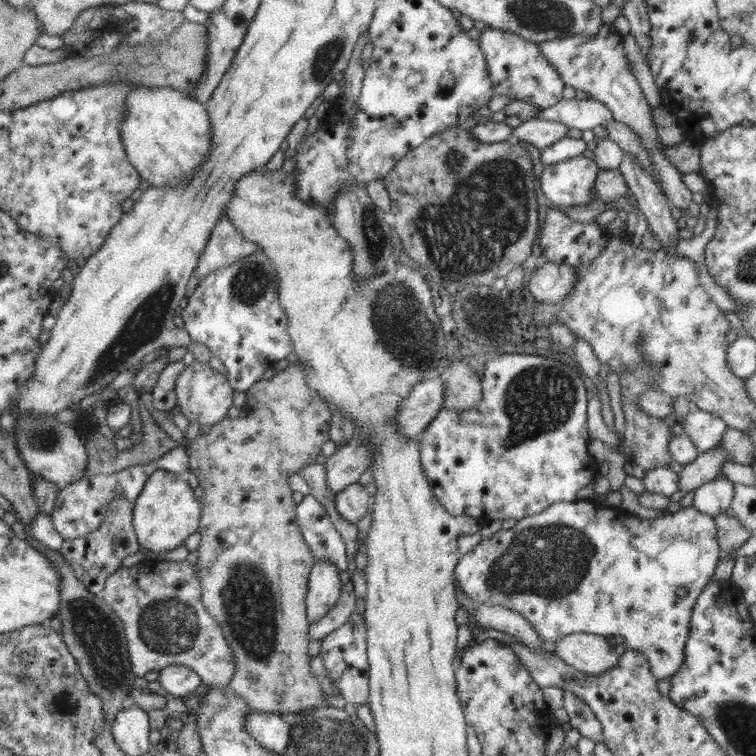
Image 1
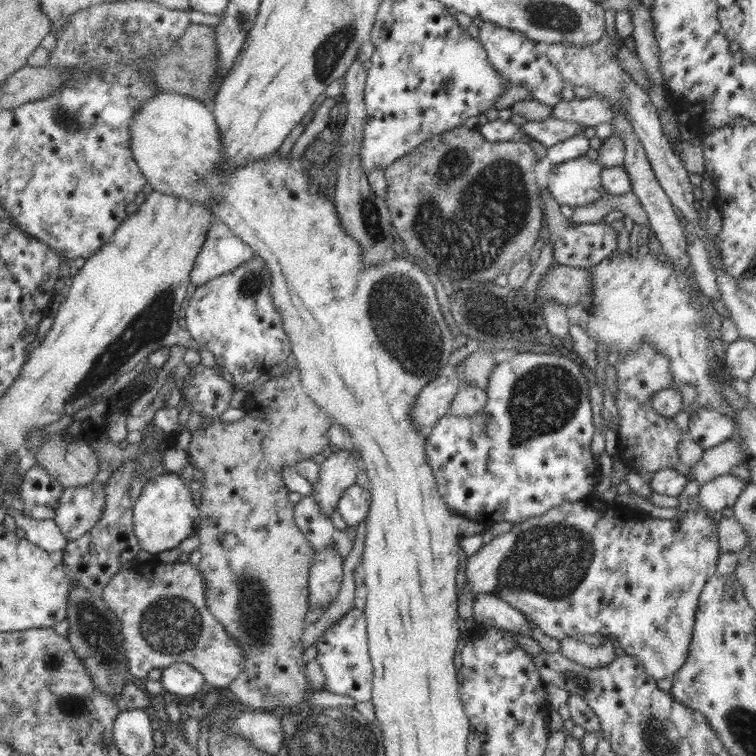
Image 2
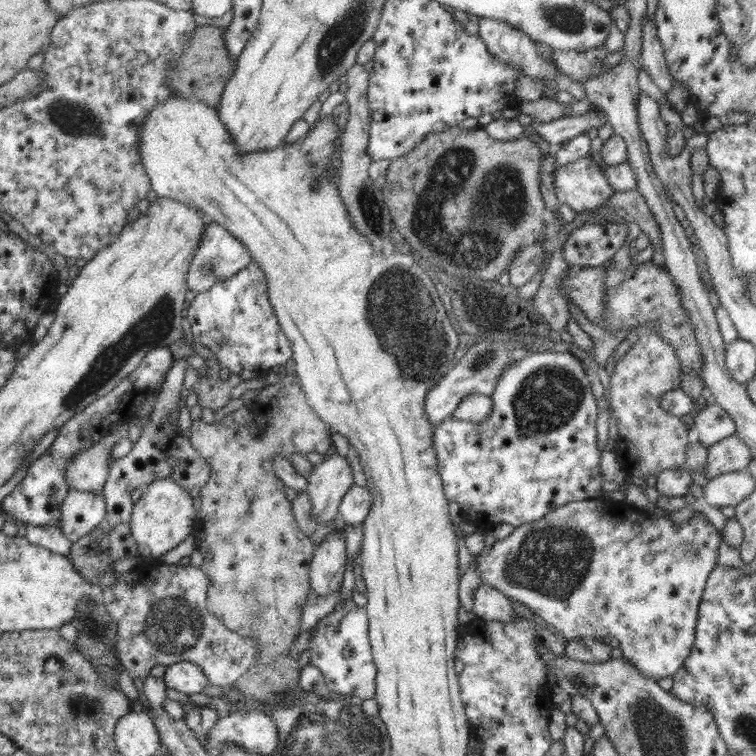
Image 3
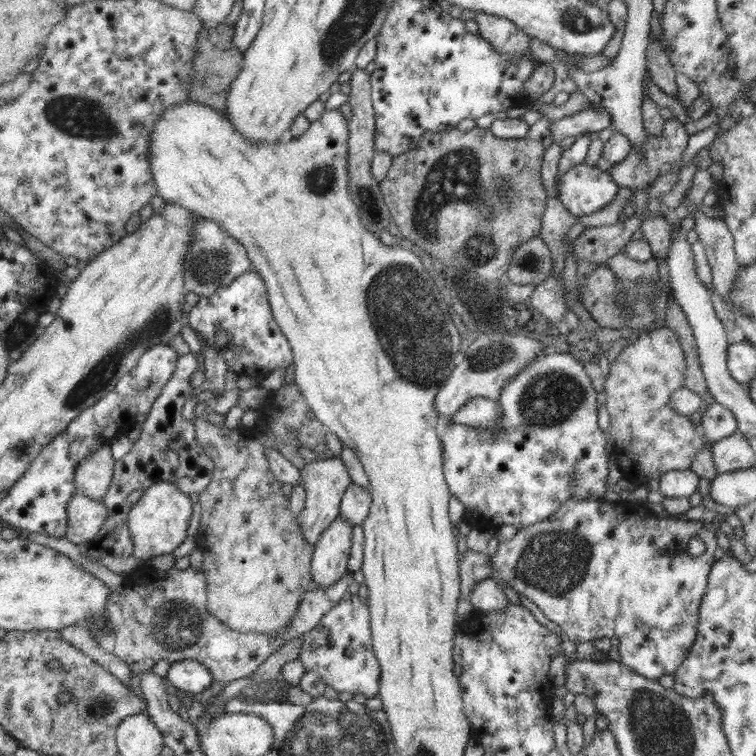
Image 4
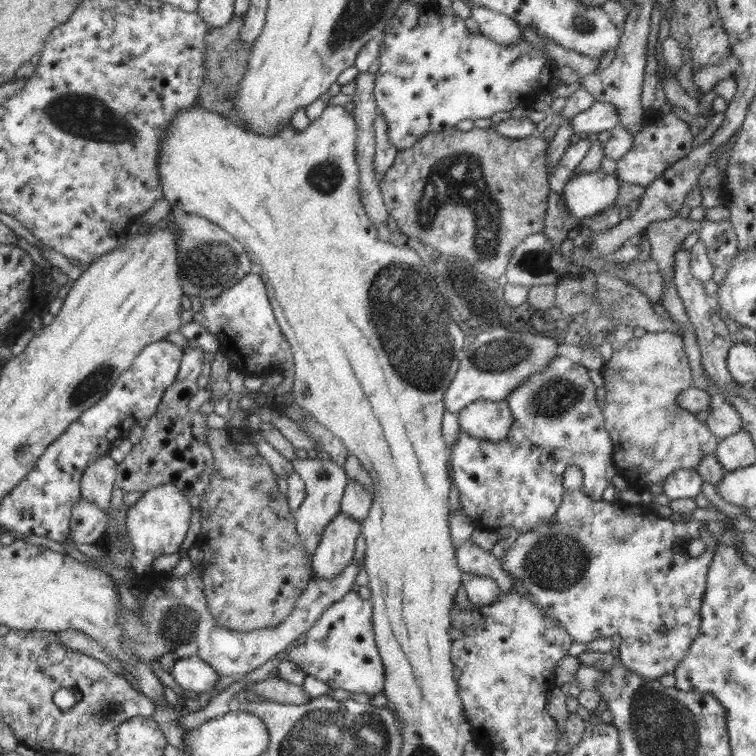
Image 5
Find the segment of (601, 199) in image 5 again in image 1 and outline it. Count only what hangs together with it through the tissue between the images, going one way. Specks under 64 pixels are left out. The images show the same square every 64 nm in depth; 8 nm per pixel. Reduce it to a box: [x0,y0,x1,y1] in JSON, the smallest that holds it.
[540,155,600,208]

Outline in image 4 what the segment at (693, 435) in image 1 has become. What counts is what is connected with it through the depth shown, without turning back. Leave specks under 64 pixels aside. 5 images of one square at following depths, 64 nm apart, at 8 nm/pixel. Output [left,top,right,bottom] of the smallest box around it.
[697,403,738,443]

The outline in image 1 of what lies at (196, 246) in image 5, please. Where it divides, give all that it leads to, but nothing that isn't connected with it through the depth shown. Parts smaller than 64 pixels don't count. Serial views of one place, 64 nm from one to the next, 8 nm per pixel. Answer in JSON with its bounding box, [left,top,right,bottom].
[194,217,258,280]

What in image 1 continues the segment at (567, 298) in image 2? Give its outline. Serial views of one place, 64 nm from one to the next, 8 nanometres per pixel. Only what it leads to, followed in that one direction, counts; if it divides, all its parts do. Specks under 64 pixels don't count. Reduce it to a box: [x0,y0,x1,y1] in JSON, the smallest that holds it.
[528,260,578,302]

